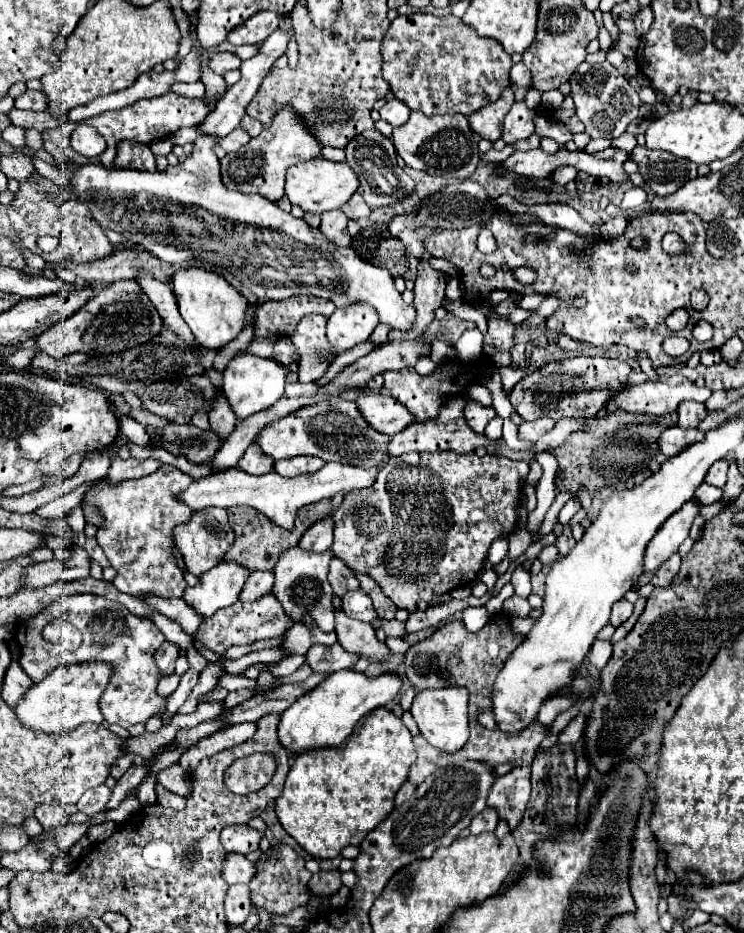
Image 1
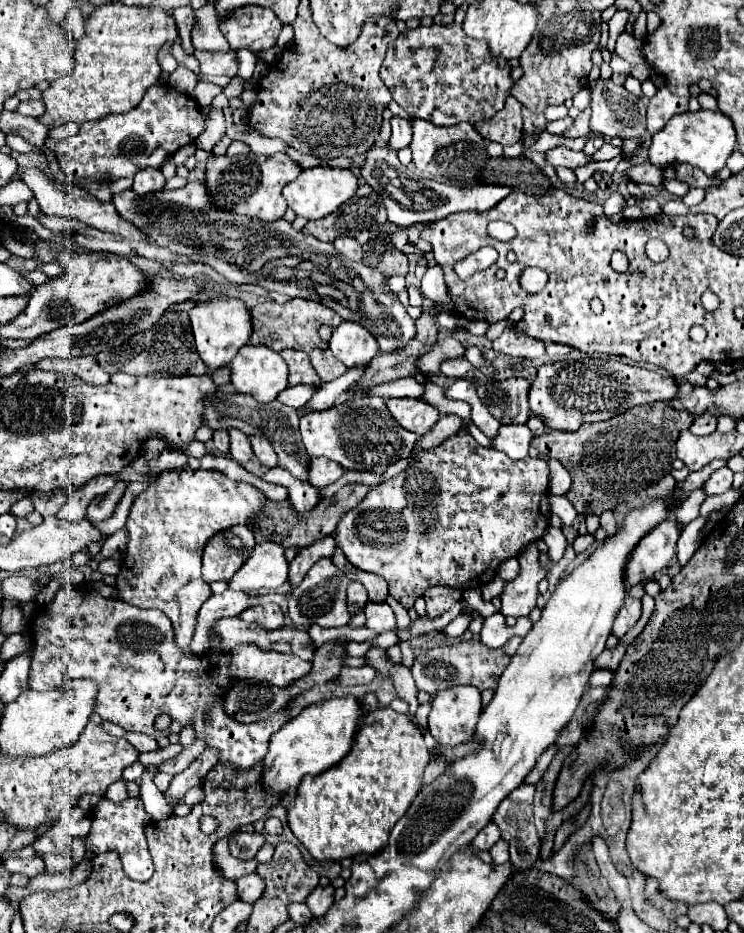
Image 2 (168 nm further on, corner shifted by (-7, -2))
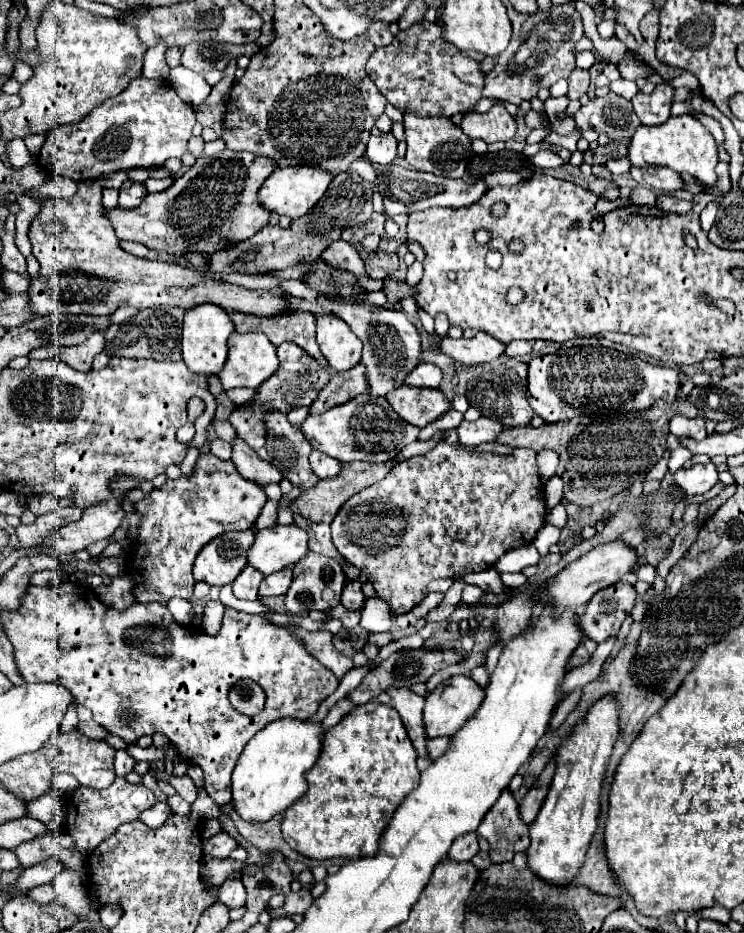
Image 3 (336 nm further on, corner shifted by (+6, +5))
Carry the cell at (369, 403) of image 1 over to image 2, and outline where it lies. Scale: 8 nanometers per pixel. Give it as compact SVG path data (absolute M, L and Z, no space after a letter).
M398 397L398 399L388 399L386 407L406 427L408 431L414 431L418 435L426 435L434 423L442 417L440 411L432 405L428 405L424 399L416 397Z

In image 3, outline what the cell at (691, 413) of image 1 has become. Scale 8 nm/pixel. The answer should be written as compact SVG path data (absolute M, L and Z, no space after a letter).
M673 416L671 420L671 434L677 438L695 438L703 440L705 434L705 420L703 418L683 418L683 416Z

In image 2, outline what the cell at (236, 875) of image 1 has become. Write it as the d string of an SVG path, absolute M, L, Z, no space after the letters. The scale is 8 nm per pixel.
M254 873L240 877L236 881L236 885L238 885L238 899L244 901L244 903L250 903L250 905L256 903L260 899L262 891L264 891L262 879L258 879L258 875L254 875Z

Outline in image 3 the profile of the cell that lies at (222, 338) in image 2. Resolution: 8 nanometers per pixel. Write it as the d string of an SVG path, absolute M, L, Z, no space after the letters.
M201 304L185 312L181 342L183 342L183 362L187 364L187 368L203 376L219 374L227 360L227 338L233 332L235 328L233 322L229 320L229 314L223 308L217 308L217 304Z

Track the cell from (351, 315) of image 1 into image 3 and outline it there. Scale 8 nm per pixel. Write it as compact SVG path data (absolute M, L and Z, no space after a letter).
M323 314L317 318L317 344L335 372L349 370L361 360L361 340L337 316Z

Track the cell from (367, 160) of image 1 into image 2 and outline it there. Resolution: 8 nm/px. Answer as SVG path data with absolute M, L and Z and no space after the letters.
M372 147L368 151L368 161L364 167L360 167L362 177L366 183L382 195L382 201L388 209L388 219L396 223L398 227L408 227L414 223L432 223L440 221L452 213L460 211L478 211L484 213L498 205L504 197L510 195L510 187L506 185L446 185L438 181L430 181L424 177L410 177L406 173L406 167L398 161L398 155L390 151L388 147Z

